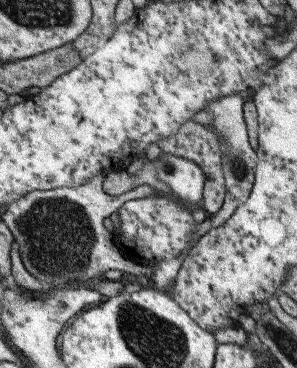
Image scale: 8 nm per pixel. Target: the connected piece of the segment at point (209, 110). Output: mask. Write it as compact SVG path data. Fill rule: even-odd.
M227 94L222 96L220 102L212 102L206 105L206 109L202 109L200 113L196 113L191 120L197 123L212 127L219 136L221 142L221 165L223 166L223 173L225 176L225 202L222 208L210 214L212 220L212 228L222 226L239 207L244 204L251 195L251 190L255 179L255 168L257 167L257 151L255 151L249 143L249 136L246 124L244 124L244 98L236 96L236 94Z

